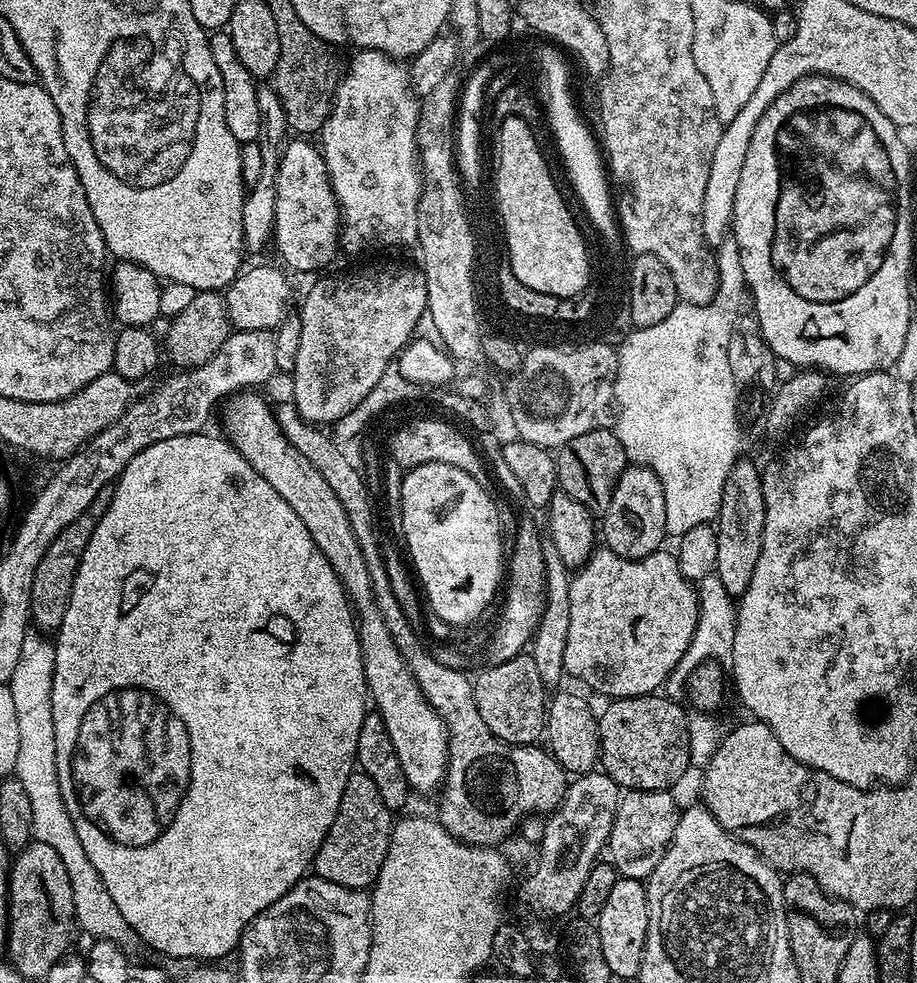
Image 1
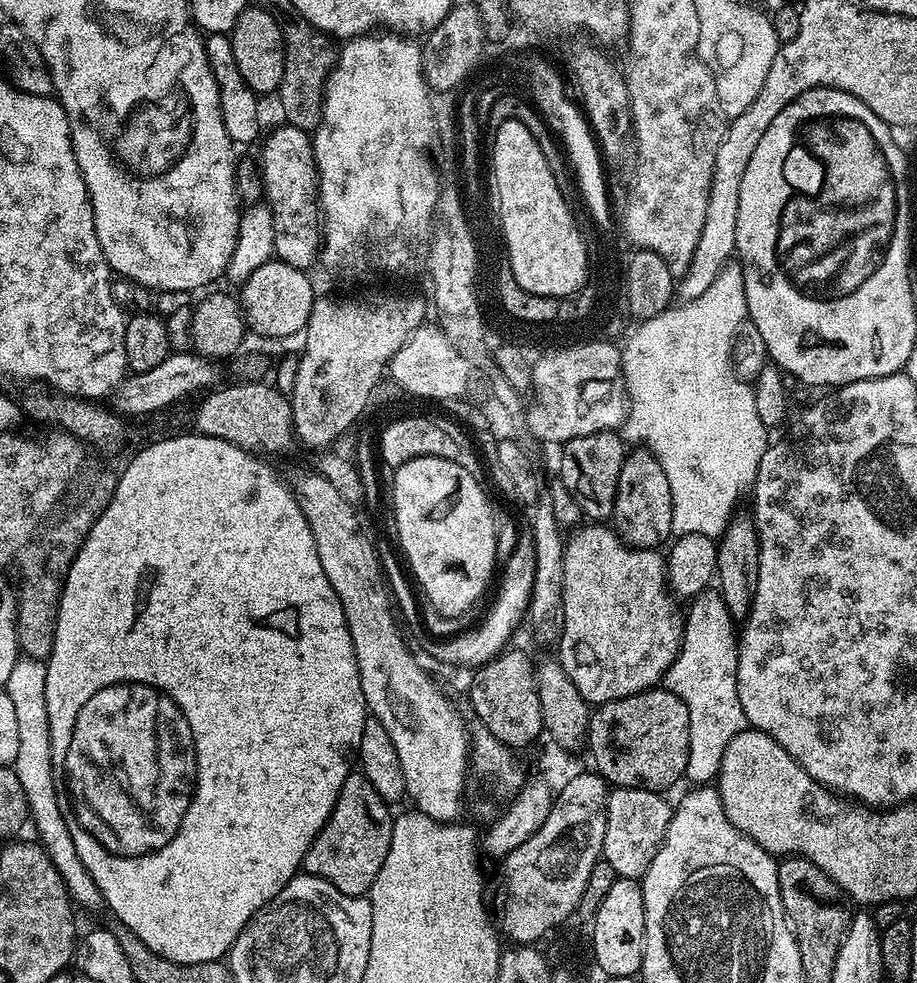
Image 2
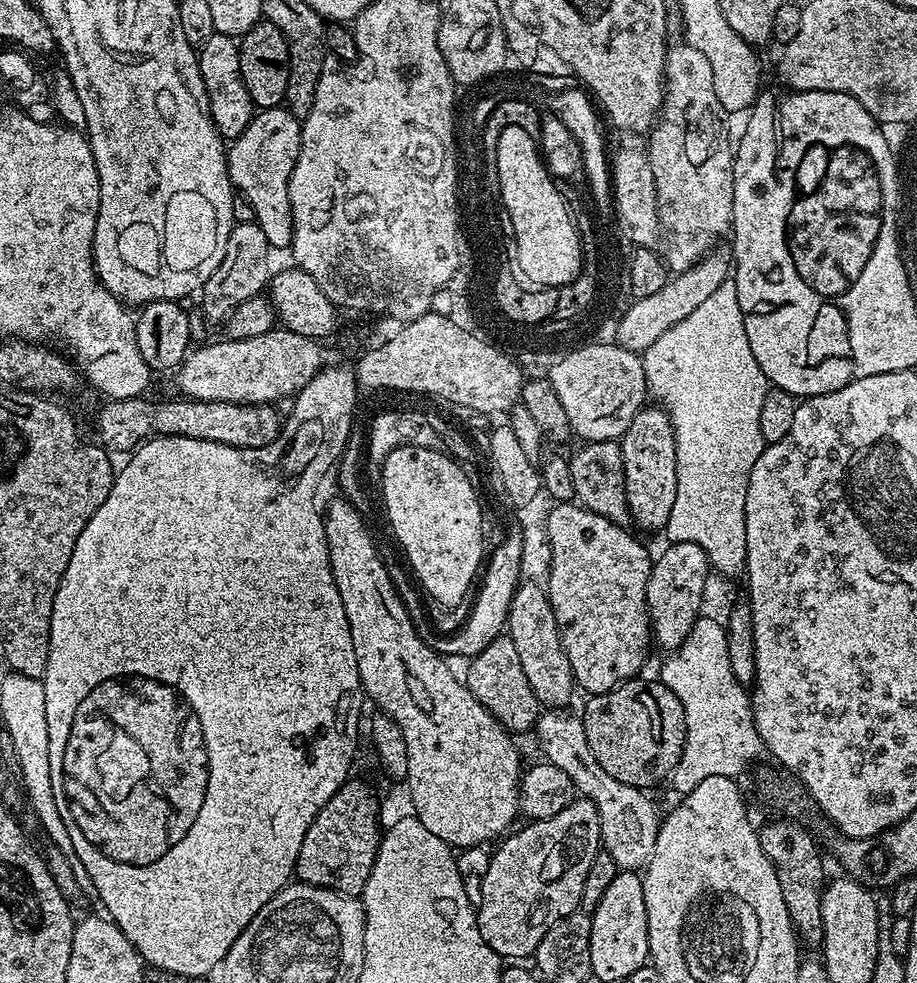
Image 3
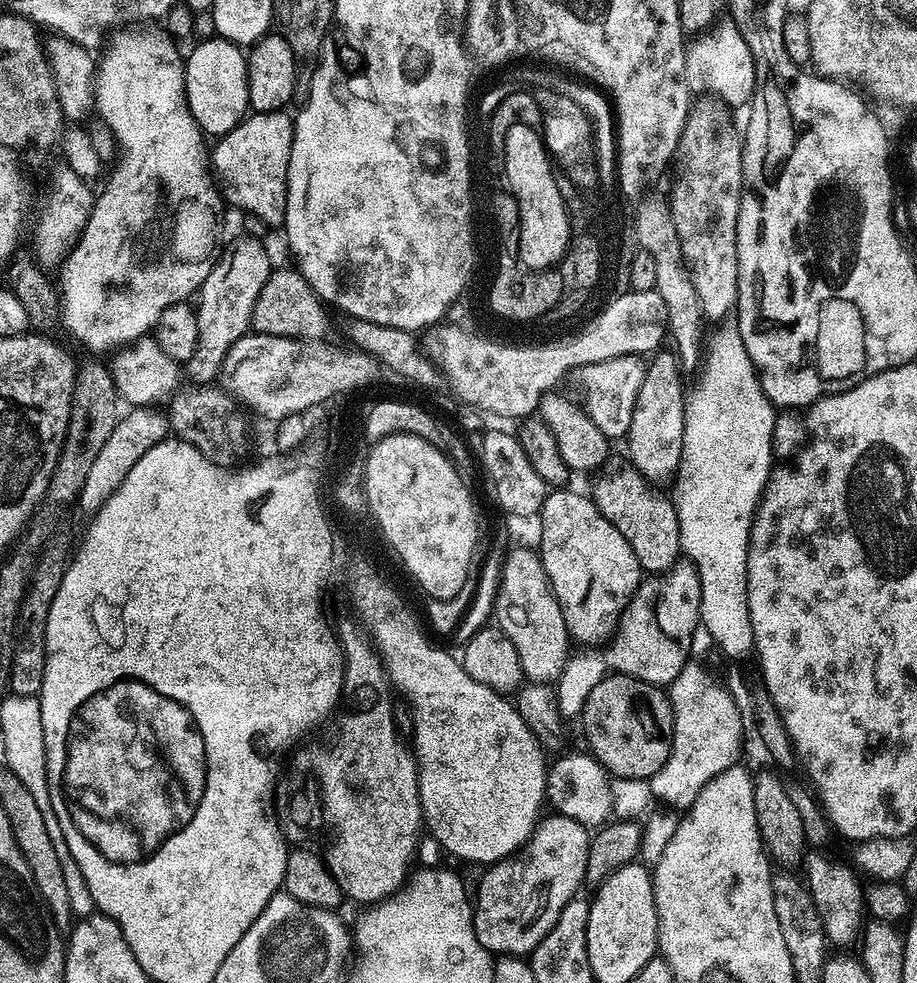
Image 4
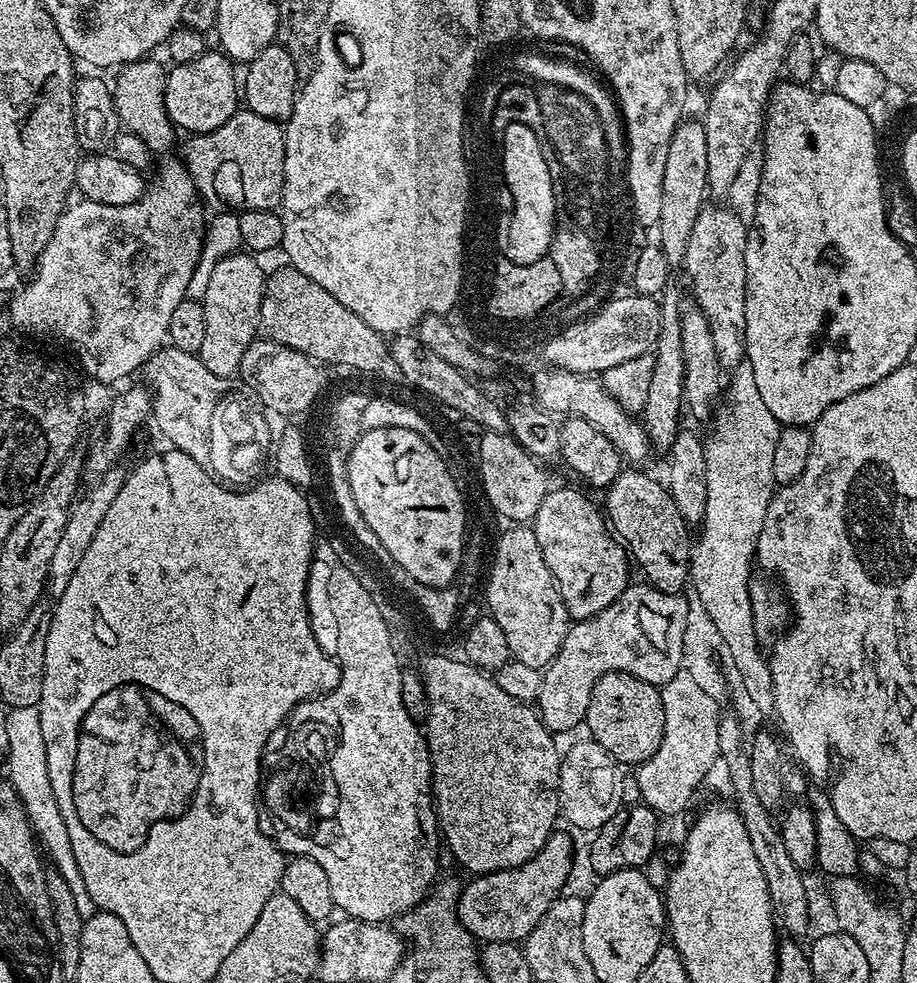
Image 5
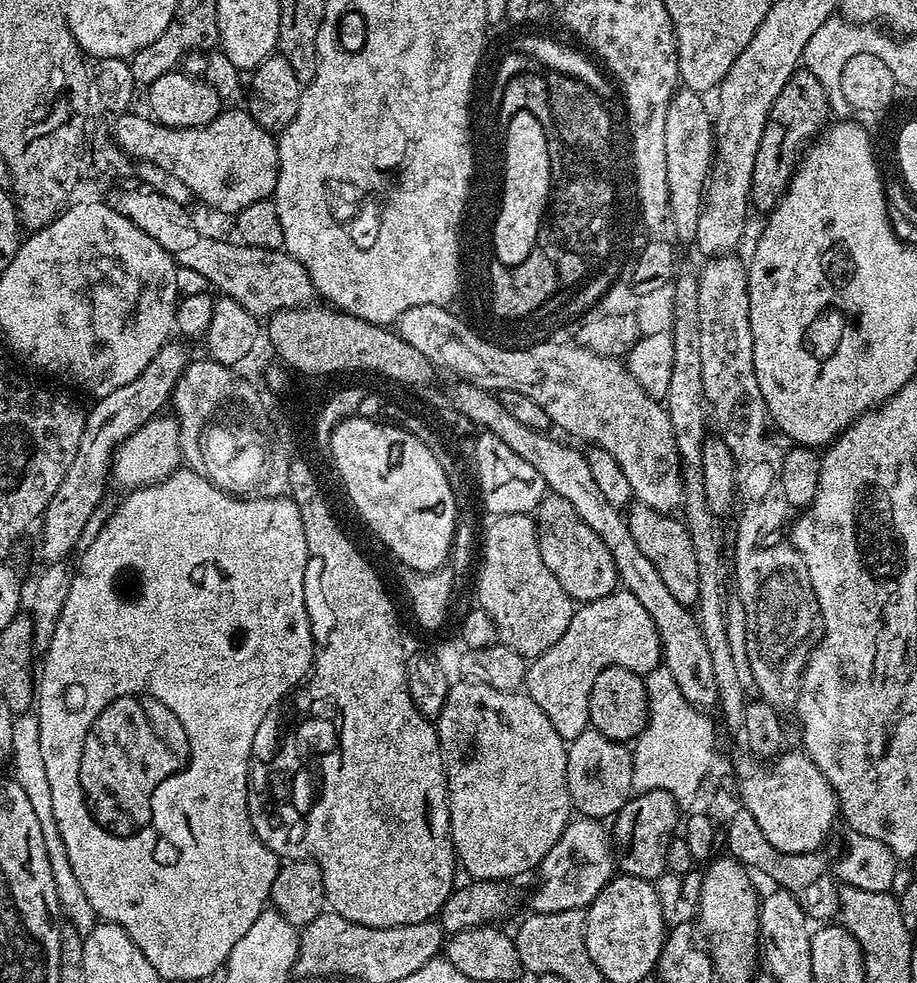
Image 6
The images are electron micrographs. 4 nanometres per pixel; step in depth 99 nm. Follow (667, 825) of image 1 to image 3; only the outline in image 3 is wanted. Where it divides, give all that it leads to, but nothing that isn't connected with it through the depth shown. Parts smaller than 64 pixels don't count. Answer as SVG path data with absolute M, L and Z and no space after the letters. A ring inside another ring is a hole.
M544 710L536 720L534 737L544 751L543 759L547 763L566 769L575 787L590 800L598 810L598 821L601 822L601 840L603 851L614 858L617 869L640 870L647 865L654 854L654 846L658 842L658 830L662 812L656 809L649 793L643 788L628 786L610 778L602 766L598 766L598 758L590 750L586 742L584 721L579 715L571 716L568 710Z

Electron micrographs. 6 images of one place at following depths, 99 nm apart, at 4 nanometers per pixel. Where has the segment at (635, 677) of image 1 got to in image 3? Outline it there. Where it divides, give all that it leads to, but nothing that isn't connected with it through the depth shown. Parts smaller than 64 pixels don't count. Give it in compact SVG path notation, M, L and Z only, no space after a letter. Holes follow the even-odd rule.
M556 502L553 503L548 519L548 533L550 534L550 574L546 581L546 591L548 601L554 610L554 618L560 627L560 637L566 650L566 658L570 658L570 670L572 679L577 685L585 688L585 693L595 694L598 692L608 692L611 688L617 688L625 680L631 680L641 675L640 667L644 664L644 659L648 656L648 647L653 647L654 637L652 634L652 622L648 618L648 603L646 602L646 586L652 573L653 557L648 556L648 552L628 533L627 527L610 522L598 514L594 514L588 508L581 508L576 502Z

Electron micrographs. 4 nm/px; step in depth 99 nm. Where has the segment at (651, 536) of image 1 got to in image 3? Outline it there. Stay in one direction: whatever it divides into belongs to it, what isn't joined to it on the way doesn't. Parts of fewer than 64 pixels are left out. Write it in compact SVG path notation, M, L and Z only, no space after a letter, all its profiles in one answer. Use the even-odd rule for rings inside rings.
M645 406L638 414L634 414L634 422L630 422L626 434L620 437L618 443L622 450L622 466L626 474L626 502L630 506L632 524L645 528L648 532L659 533L670 522L670 510L674 510L674 498L678 494L676 439L672 419L659 406Z

